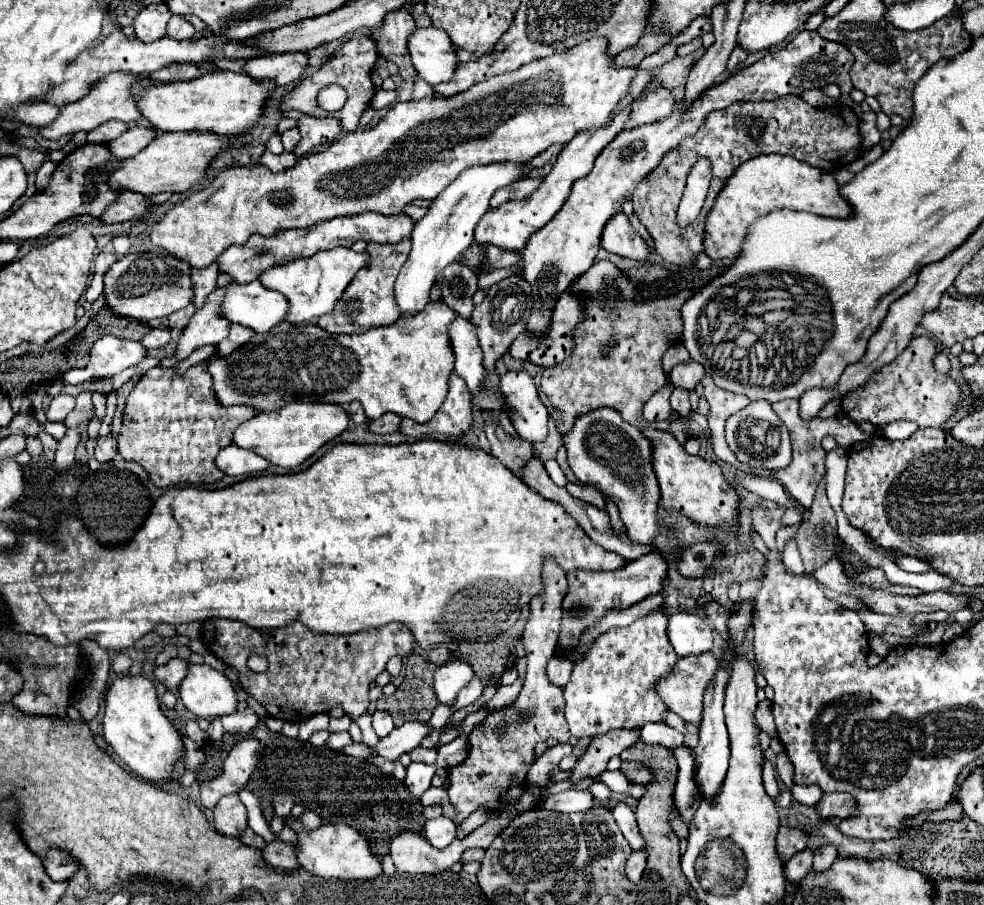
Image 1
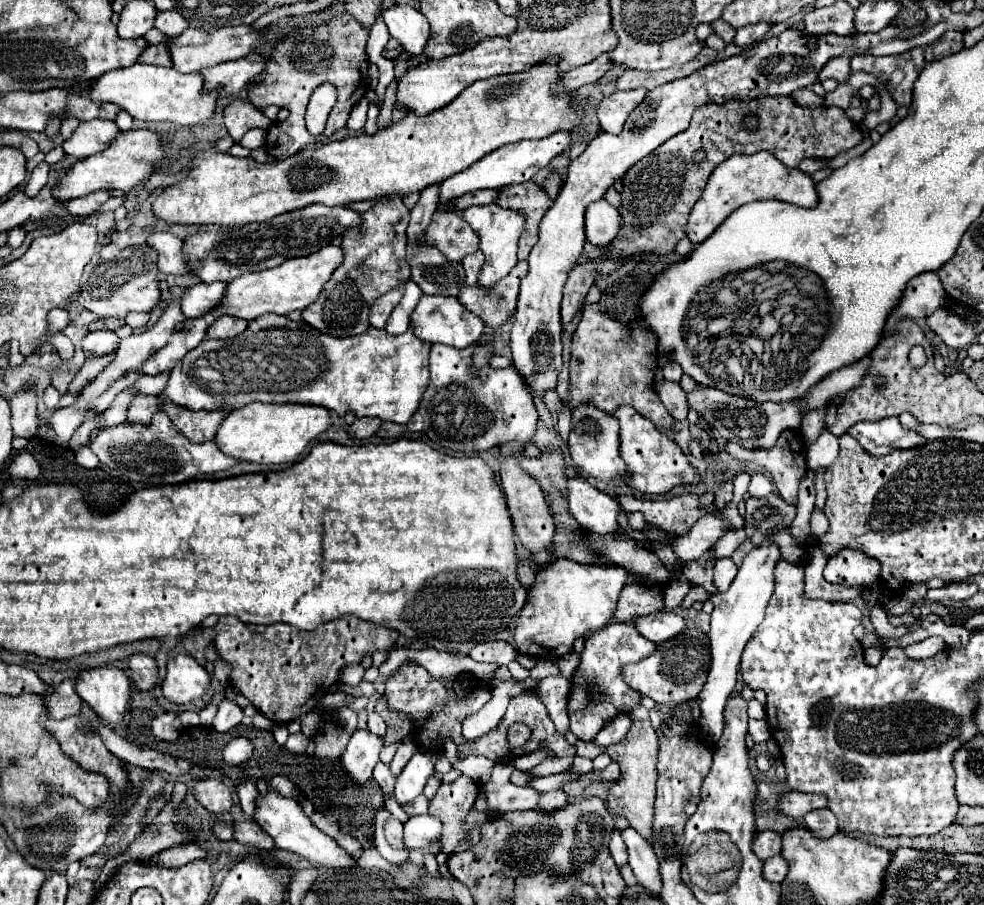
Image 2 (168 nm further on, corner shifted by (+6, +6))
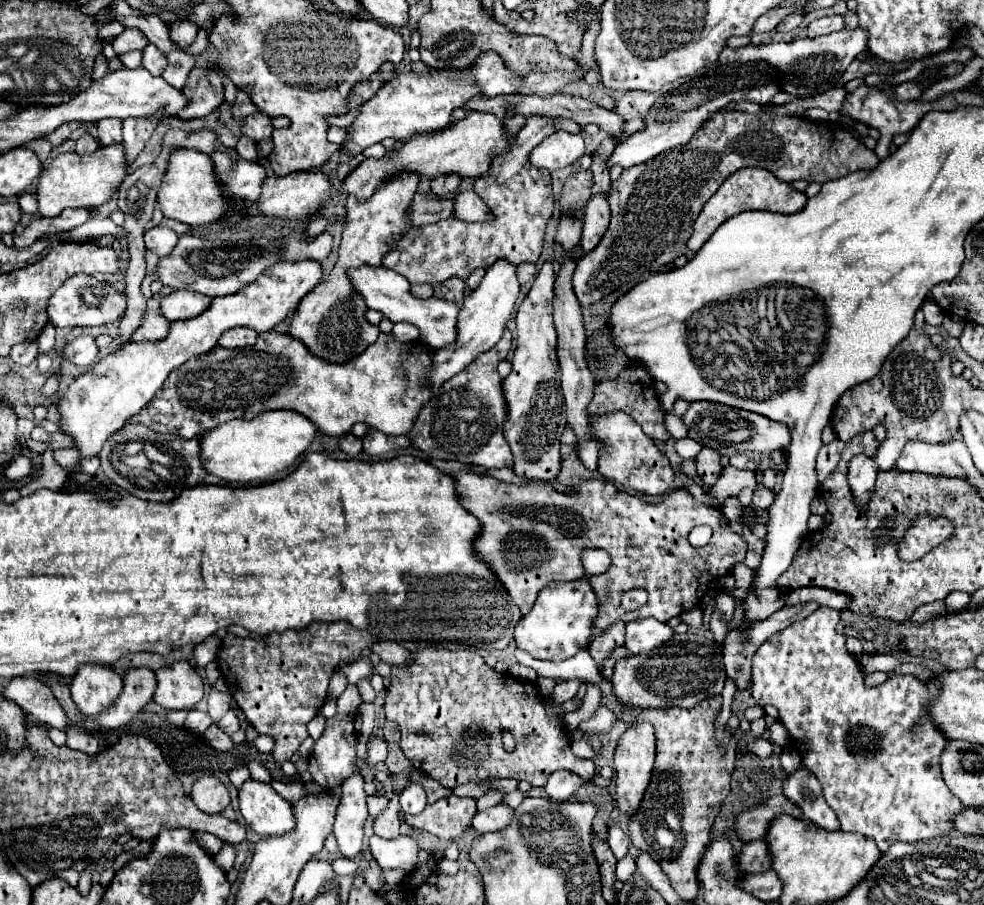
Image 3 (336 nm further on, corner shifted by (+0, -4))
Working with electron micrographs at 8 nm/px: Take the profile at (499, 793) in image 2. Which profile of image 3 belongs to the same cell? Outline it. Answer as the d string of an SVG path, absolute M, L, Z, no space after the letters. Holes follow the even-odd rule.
M499 803L487 811L477 811L477 815L473 817L473 829L477 829L479 833L491 833L491 831L501 831L505 829L511 819L515 817L515 811L505 805L505 803Z

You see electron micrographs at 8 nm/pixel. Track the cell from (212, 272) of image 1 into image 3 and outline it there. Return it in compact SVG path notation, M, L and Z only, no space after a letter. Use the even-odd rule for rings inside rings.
M151 227L149 231L145 231L145 247L157 253L161 259L171 255L177 241L179 241L177 233L167 227Z

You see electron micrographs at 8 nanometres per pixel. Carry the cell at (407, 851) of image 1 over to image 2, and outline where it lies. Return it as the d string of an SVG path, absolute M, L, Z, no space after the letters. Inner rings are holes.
M389 817L383 825L383 831L385 831L385 839L389 841L391 847L397 847L397 849L403 847L403 825L399 819Z

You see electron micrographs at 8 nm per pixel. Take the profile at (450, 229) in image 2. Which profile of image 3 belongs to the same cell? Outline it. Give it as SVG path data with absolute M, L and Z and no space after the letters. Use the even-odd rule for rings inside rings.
M529 115L525 127L519 131L515 149L509 149L503 157L495 157L489 171L475 181L475 193L495 213L495 221L491 225L465 223L453 217L433 225L413 227L407 237L395 241L395 249L387 253L383 265L401 273L409 283L439 283L455 275L465 279L477 267L489 269L495 259L501 257L513 265L537 263L543 251L547 221L555 209L555 199L549 173L531 169L531 165L527 165L527 153L557 131L555 121L559 121L559 117Z

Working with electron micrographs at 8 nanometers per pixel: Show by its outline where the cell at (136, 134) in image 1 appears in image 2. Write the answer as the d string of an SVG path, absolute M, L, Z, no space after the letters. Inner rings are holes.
M85 121L79 123L79 127L75 129L75 133L63 143L63 149L67 155L73 157L89 157L95 155L99 151L103 151L105 147L109 147L109 143L119 135L121 131L117 129L117 125L113 121Z

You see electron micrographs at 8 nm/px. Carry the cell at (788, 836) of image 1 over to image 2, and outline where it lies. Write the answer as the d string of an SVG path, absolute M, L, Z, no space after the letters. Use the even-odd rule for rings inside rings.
M775 831L757 833L757 839L753 841L753 853L759 855L761 861L781 853L781 835Z

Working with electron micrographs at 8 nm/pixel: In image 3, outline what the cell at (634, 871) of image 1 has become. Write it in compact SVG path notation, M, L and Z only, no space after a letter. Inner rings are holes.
M617 825L609 827L609 847L611 847L611 851L613 851L613 855L617 859L623 859L627 855L629 835L621 827L617 827Z

